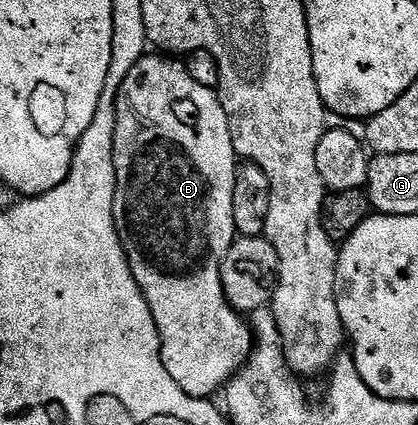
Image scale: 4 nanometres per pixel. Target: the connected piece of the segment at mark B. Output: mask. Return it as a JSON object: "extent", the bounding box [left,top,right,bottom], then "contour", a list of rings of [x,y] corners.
{"extent":[114,52,254,399],"contour":[[[156,52],[145,53],[144,57],[138,60],[138,64],[134,64],[134,68],[130,68],[130,72],[126,72],[126,80],[122,80],[122,88],[116,97],[116,127],[114,128],[114,172],[116,173],[116,191],[114,192],[114,222],[118,228],[118,236],[122,248],[128,257],[130,264],[130,272],[134,276],[134,280],[138,280],[138,288],[142,288],[142,296],[146,296],[146,304],[150,304],[150,312],[154,316],[154,324],[160,333],[160,359],[166,368],[166,372],[170,372],[170,380],[174,380],[178,384],[178,388],[182,388],[182,392],[186,392],[195,398],[211,399],[212,394],[218,395],[227,387],[229,379],[235,377],[237,373],[243,368],[245,363],[251,357],[254,349],[254,331],[246,321],[245,315],[240,311],[235,310],[233,306],[226,300],[224,289],[222,288],[222,260],[226,260],[226,252],[230,252],[233,242],[236,241],[238,235],[236,233],[236,225],[234,224],[234,184],[236,183],[236,171],[238,169],[238,159],[236,156],[236,149],[232,143],[230,136],[230,124],[226,112],[220,103],[220,95],[216,90],[206,88],[202,84],[198,84],[198,80],[194,80],[194,76],[190,76],[187,65],[183,61],[177,60],[172,56],[161,56]]]}

